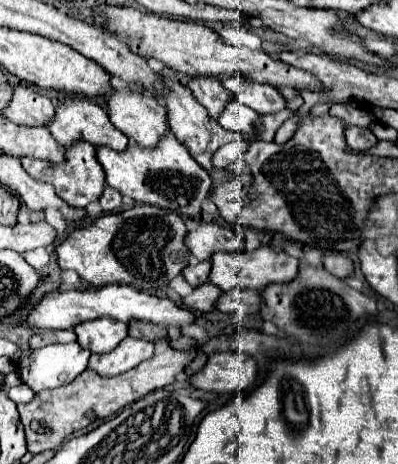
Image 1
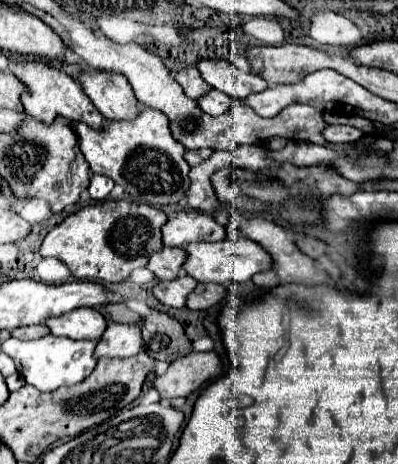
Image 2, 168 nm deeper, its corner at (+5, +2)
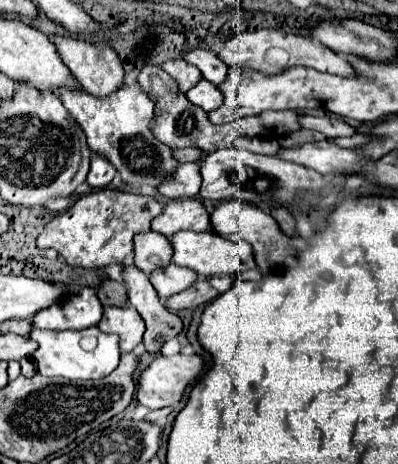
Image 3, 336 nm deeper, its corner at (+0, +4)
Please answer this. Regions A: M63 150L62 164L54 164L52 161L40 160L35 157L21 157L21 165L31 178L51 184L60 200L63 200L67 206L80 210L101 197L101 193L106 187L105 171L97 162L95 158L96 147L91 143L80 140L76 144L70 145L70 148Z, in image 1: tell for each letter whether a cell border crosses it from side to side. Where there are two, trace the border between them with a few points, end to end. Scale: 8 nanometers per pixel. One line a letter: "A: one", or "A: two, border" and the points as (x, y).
A: one

